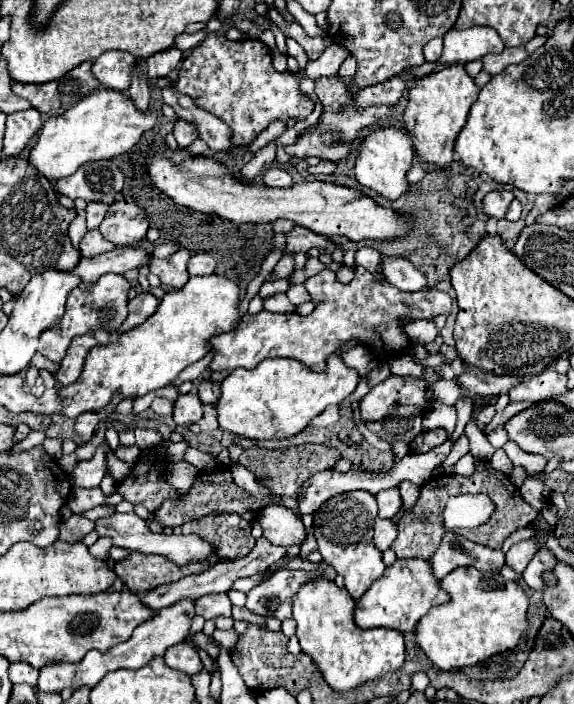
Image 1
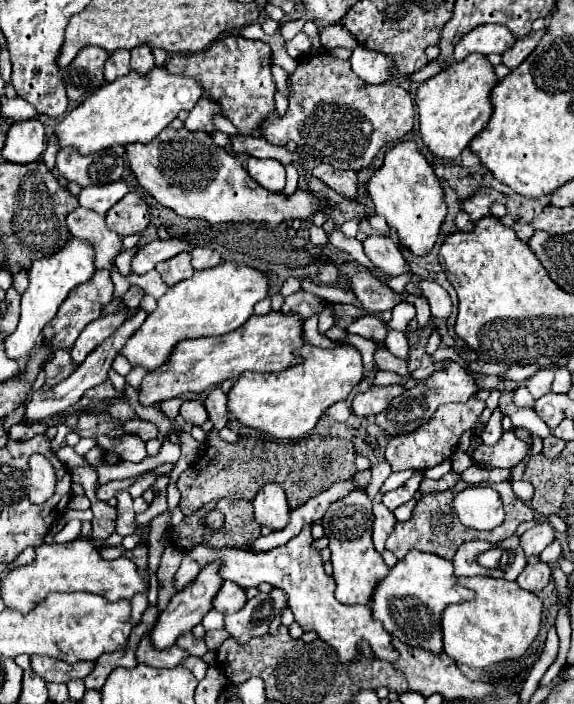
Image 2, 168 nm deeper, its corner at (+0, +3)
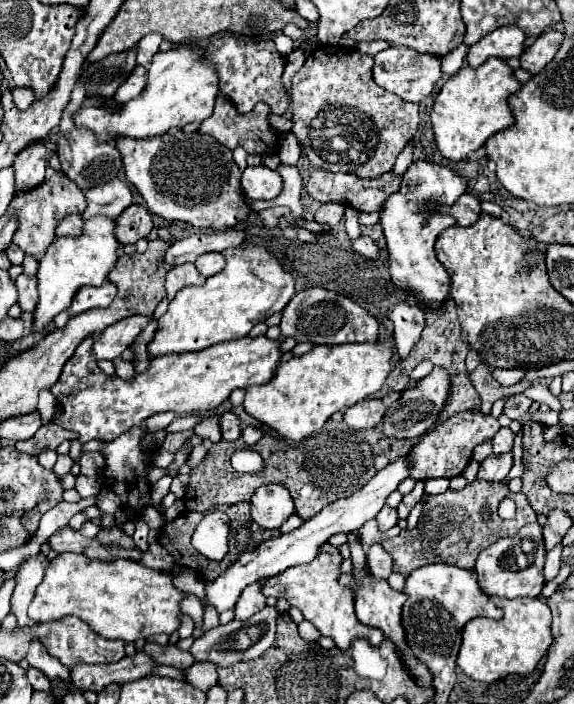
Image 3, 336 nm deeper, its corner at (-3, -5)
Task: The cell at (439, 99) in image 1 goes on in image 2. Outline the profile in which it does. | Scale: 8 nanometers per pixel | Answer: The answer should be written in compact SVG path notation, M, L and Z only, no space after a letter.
M470 54L462 62L448 64L440 74L422 82L416 90L416 106L420 120L420 136L428 150L446 160L454 160L470 144L470 140L486 126L492 106L490 90L496 84L494 66L486 56Z

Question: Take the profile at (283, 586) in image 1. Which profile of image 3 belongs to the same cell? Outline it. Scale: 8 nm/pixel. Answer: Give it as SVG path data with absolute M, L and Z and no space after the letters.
M265 606L261 612L247 618L245 622L233 620L229 624L221 624L217 628L207 630L201 638L197 638L193 642L189 652L193 654L195 662L211 662L211 664L221 666L221 668L227 668L227 666L231 666L235 662L255 660L273 644L273 640L275 640L275 620L277 620L275 608Z

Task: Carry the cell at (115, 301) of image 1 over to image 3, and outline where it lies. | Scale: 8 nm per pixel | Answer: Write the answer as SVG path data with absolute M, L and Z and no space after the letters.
M109 280L103 282L103 286L97 286L97 288L83 286L79 290L79 294L75 294L75 302L71 302L71 306L67 310L63 310L63 314L57 314L53 322L55 322L57 328L61 328L61 326L67 324L67 320L71 316L87 312L91 308L107 308L113 302L115 294L117 294L117 288Z

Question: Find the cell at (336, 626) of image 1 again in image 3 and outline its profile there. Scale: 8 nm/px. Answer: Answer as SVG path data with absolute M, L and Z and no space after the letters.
M323 544L319 550L319 556L311 564L299 564L291 566L285 572L263 580L263 594L273 596L273 598L285 598L291 606L299 608L319 632L321 636L329 636L337 642L337 648L347 650L355 638L365 638L373 646L379 646L383 642L383 634L379 634L377 628L365 626L357 620L355 616L355 596L349 588L339 584L339 574L341 574L341 554L335 546Z

